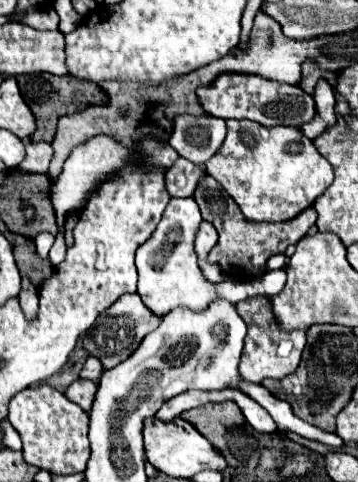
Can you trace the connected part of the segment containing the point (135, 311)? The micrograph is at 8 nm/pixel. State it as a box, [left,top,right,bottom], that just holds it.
[82,294,160,370]

